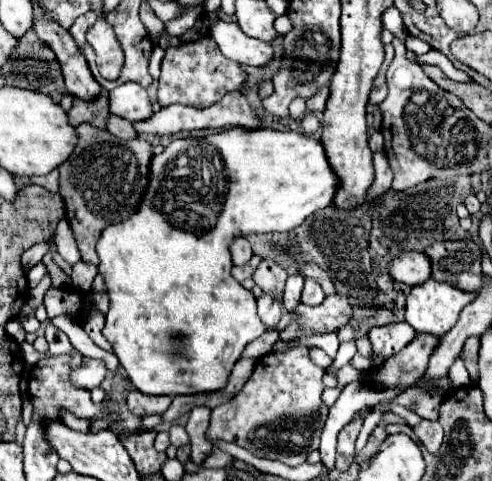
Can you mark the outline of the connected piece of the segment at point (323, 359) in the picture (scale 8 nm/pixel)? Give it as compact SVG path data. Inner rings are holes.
M312 347L309 355L312 361L323 369L328 368L333 362L333 359L331 359L322 349L319 349L318 347Z

